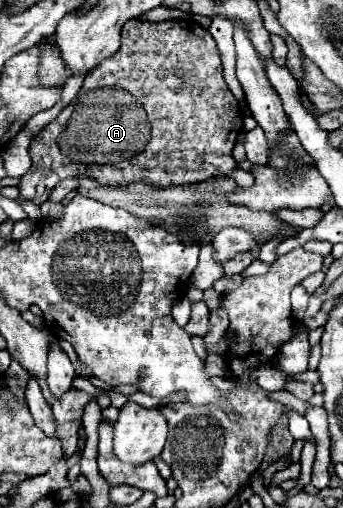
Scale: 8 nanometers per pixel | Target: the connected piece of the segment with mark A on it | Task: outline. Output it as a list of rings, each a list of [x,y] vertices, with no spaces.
[[[128,20],[122,28],[122,46],[116,52],[116,56],[106,58],[98,68],[94,68],[86,78],[84,78],[84,86],[78,92],[78,96],[58,114],[56,120],[52,120],[44,130],[40,130],[38,138],[32,140],[30,144],[30,154],[52,154],[52,162],[44,162],[40,160],[40,164],[32,164],[30,172],[22,176],[20,182],[20,194],[28,200],[32,200],[34,204],[42,204],[48,200],[52,188],[58,186],[60,180],[66,178],[78,178],[78,176],[88,176],[96,182],[100,182],[102,186],[128,186],[128,182],[144,182],[144,184],[152,184],[158,188],[170,188],[170,186],[182,186],[182,184],[196,184],[196,182],[204,182],[208,178],[220,178],[220,176],[228,176],[232,178],[238,186],[248,188],[254,184],[254,178],[250,172],[242,170],[236,166],[236,162],[232,160],[232,148],[238,140],[238,134],[242,130],[242,112],[240,112],[240,104],[238,100],[232,96],[232,92],[228,90],[224,78],[222,78],[222,62],[220,62],[220,52],[218,46],[212,38],[212,34],[202,28],[200,24],[196,24],[194,20],[170,20],[170,22],[140,22],[140,20]]]

